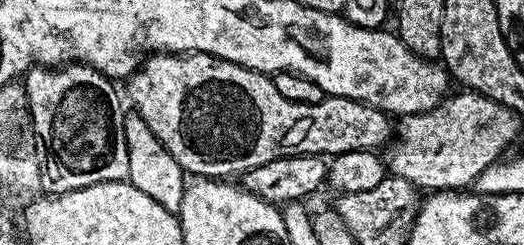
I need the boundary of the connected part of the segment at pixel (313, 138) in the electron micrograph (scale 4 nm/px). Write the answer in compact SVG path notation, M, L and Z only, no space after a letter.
M202 51L196 53L158 53L148 56L140 68L129 76L127 86L129 86L129 99L133 102L132 110L139 117L143 117L143 121L147 121L147 129L151 129L151 133L155 133L155 137L159 137L159 141L165 146L167 153L171 153L171 157L175 157L175 161L179 161L181 170L193 177L233 177L233 174L236 173L237 175L249 171L255 165L267 165L267 161L275 161L279 157L291 157L292 155L336 157L352 151L381 149L381 146L384 148L390 142L395 131L390 116L377 107L347 97L335 97L334 95L320 99L317 103L287 101L287 97L283 97L283 93L279 93L279 89L275 89L272 78L266 72L253 71L250 67L240 67L237 63L220 59L218 55L208 55Z

